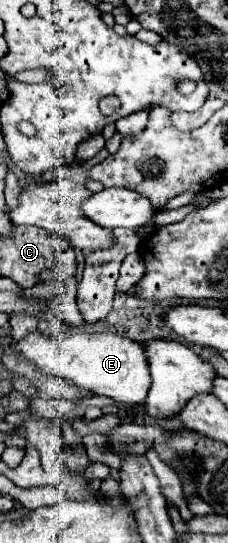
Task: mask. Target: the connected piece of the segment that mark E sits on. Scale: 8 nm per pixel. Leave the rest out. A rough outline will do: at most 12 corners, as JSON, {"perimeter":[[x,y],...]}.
{"perimeter":[[35,331],[39,369],[117,403],[145,403],[145,345],[117,333]]}

